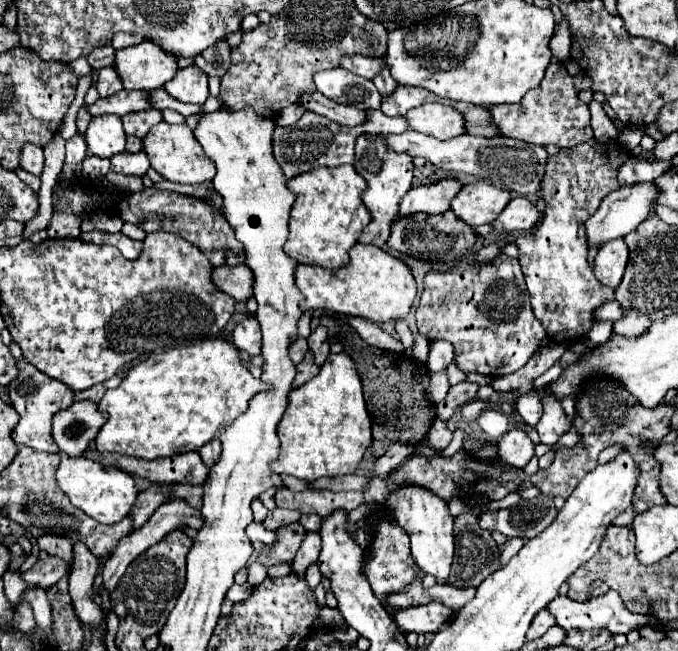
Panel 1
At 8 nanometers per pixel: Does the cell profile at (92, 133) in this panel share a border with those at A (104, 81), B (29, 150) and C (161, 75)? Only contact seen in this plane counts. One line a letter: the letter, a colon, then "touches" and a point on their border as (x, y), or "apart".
A: apart
B: apart
C: apart

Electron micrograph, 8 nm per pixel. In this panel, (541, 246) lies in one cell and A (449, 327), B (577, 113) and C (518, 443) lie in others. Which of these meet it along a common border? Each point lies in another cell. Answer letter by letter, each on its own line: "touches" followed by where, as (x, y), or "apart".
A: touches (529, 298)
B: touches (577, 144)
C: apart

